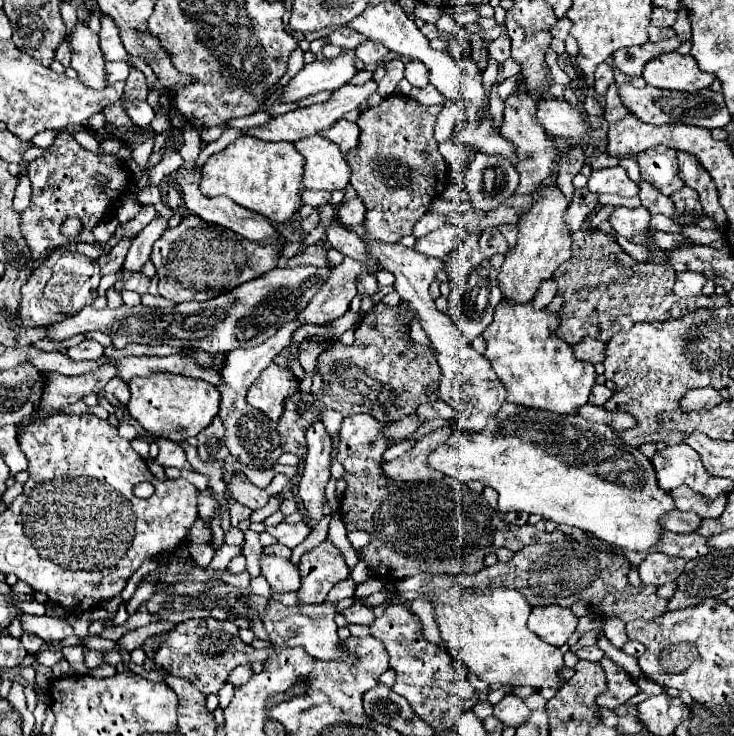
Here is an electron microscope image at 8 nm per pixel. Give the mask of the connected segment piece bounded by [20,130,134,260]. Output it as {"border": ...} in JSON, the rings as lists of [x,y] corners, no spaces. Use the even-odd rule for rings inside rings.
{"border":[[[60,130],[48,148],[48,152],[28,164],[28,178],[32,182],[32,200],[30,206],[20,214],[22,218],[22,232],[26,234],[26,242],[34,254],[34,258],[42,258],[48,250],[64,246],[68,242],[66,236],[60,234],[60,226],[66,218],[76,216],[82,220],[84,230],[76,238],[76,242],[94,242],[92,228],[98,226],[102,220],[108,218],[108,214],[116,214],[116,210],[122,206],[122,198],[132,194],[134,178],[124,170],[122,160],[112,154],[96,154],[90,150],[84,150],[70,132]],[[104,174],[108,178],[108,188],[118,192],[118,198],[110,198],[100,188],[96,188],[94,176]]]}

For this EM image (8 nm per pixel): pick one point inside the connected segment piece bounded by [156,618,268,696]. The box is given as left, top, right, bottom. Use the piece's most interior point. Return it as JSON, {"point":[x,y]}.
{"point":[203,651]}

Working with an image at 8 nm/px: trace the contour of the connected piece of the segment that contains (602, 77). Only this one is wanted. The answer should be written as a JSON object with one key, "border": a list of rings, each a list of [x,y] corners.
{"border":[[[604,62],[604,64],[598,64],[596,72],[594,72],[594,90],[598,96],[604,96],[608,86],[614,82],[614,74],[612,74],[612,68]]]}

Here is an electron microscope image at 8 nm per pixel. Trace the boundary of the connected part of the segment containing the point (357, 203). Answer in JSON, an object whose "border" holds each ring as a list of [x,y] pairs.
{"border":[[[352,198],[348,202],[344,202],[340,208],[338,208],[338,220],[344,224],[344,226],[356,226],[356,224],[362,224],[364,222],[364,214],[366,214],[366,208],[362,204],[360,198]]]}

